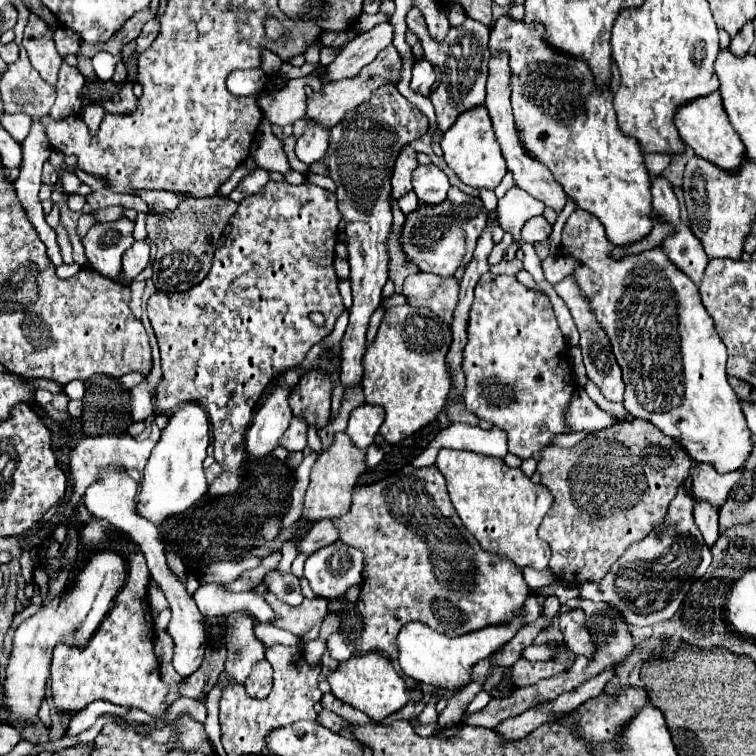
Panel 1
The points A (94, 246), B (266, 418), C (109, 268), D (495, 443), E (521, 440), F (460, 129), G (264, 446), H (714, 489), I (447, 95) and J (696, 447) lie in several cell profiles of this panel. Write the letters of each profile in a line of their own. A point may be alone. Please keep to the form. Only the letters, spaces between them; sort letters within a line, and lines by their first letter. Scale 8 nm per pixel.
A C
B G
D
E
F
H
I
J

